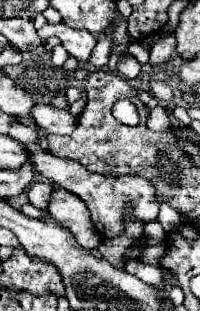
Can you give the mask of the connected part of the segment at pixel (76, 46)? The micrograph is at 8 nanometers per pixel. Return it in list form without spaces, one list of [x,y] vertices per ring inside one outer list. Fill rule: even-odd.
[[[58,23],[58,25],[44,25],[38,35],[42,39],[50,39],[50,37],[56,37],[60,39],[60,43],[66,47],[66,51],[78,59],[80,63],[88,63],[90,55],[92,55],[92,49],[96,45],[96,39],[92,33],[86,33],[86,31],[80,31],[80,29],[72,29],[64,23]]]

